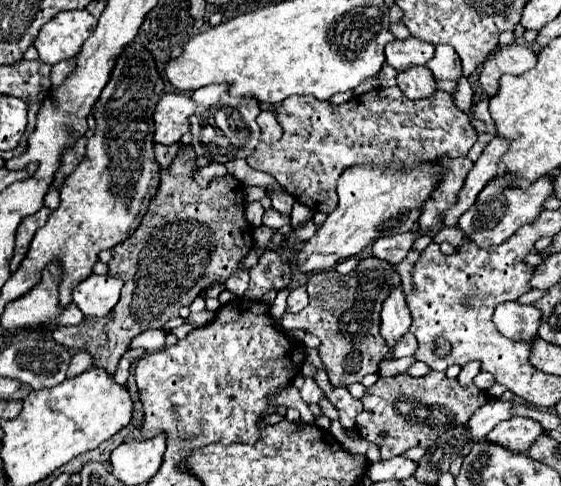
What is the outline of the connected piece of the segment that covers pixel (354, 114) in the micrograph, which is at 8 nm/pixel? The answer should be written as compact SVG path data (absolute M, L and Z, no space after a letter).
M379 87L369 93L359 95L359 99L351 99L341 105L331 105L329 101L319 101L311 95L307 97L287 97L277 109L277 121L283 127L283 137L271 147L261 149L261 143L255 147L253 155L247 157L247 163L257 169L273 175L299 203L309 207L311 211L331 213L337 207L335 183L339 173L343 173L351 165L361 163L377 163L377 165L405 165L411 167L421 163L423 159L435 157L465 157L467 151L477 141L477 133L471 127L467 115L459 111L449 93L437 91L435 97L423 101L407 99L399 87Z

